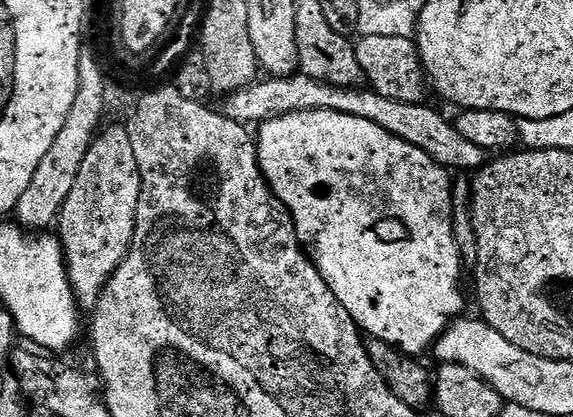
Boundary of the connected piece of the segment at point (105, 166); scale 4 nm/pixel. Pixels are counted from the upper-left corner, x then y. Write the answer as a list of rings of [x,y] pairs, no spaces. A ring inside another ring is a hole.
[[[120,124],[109,133],[101,132],[92,140],[90,151],[86,151],[86,159],[82,159],[82,167],[78,170],[78,180],[58,218],[58,236],[64,248],[68,278],[81,310],[96,308],[106,283],[128,257],[136,230],[141,187],[138,159],[134,156],[127,128]]]

